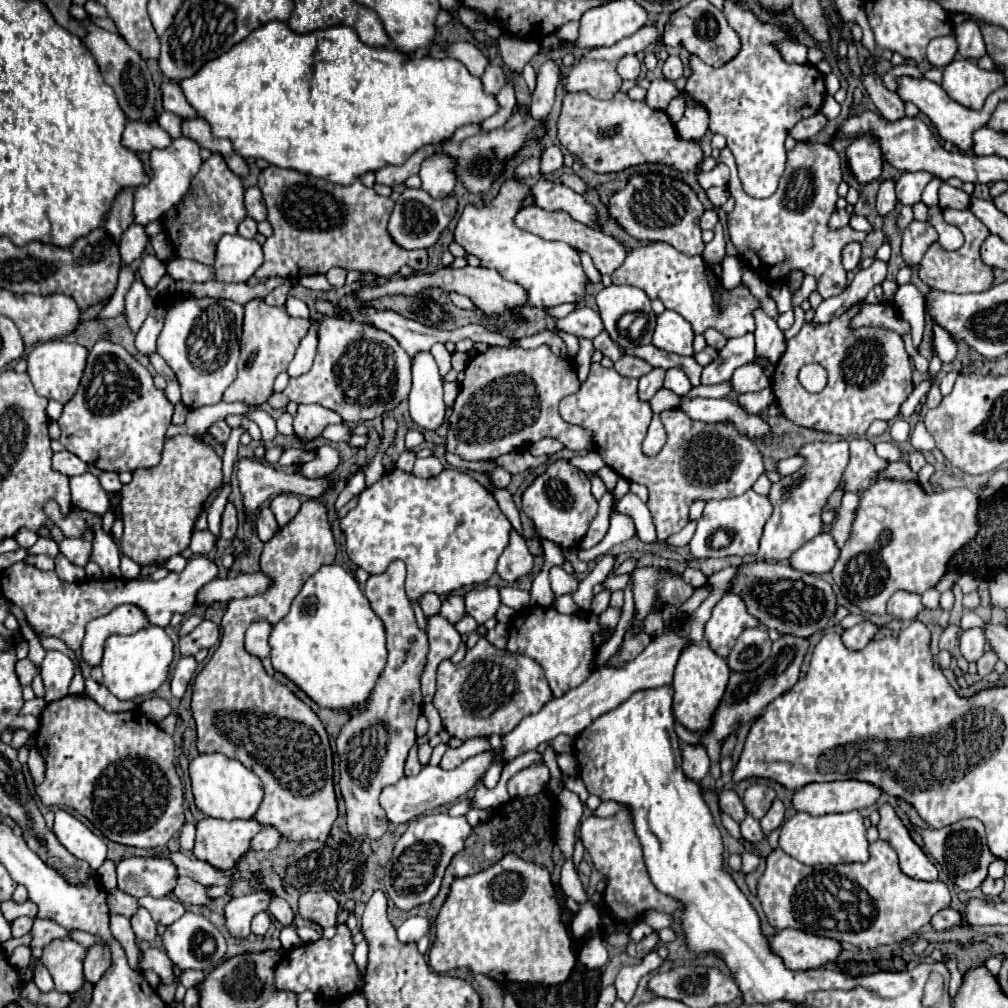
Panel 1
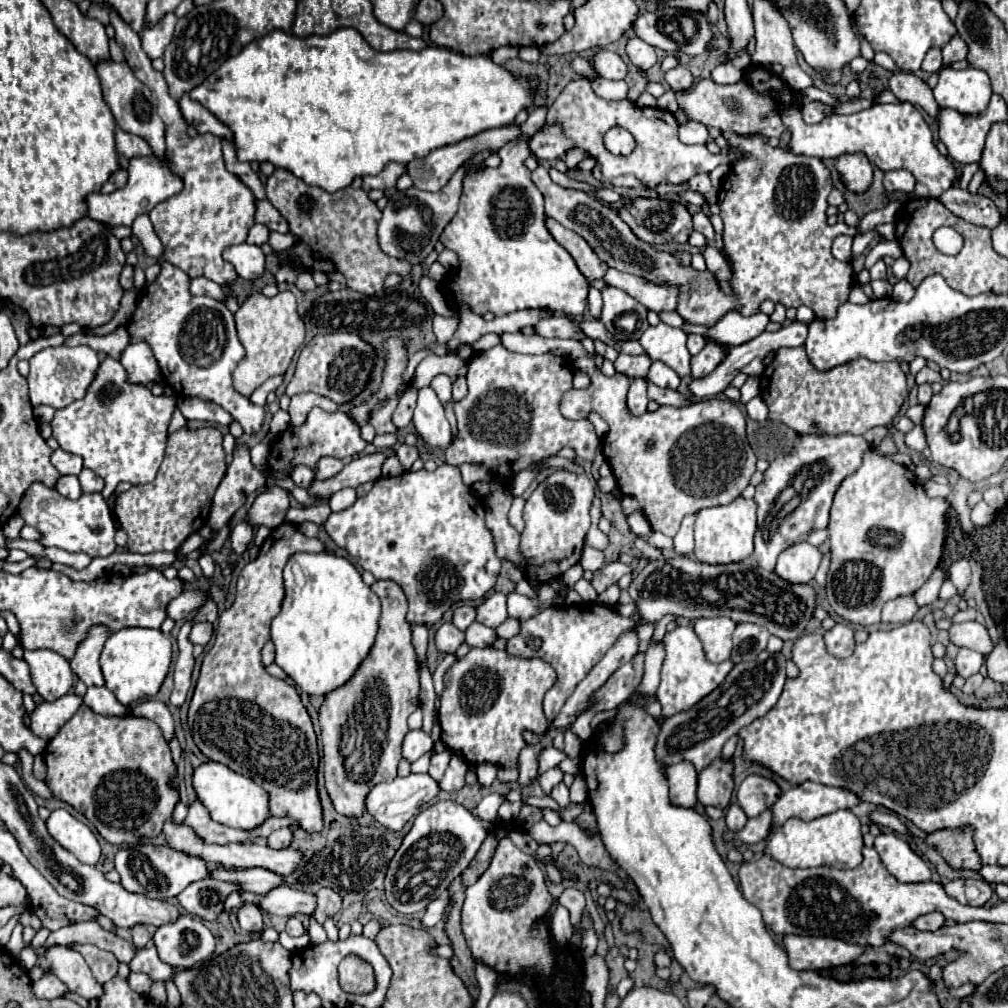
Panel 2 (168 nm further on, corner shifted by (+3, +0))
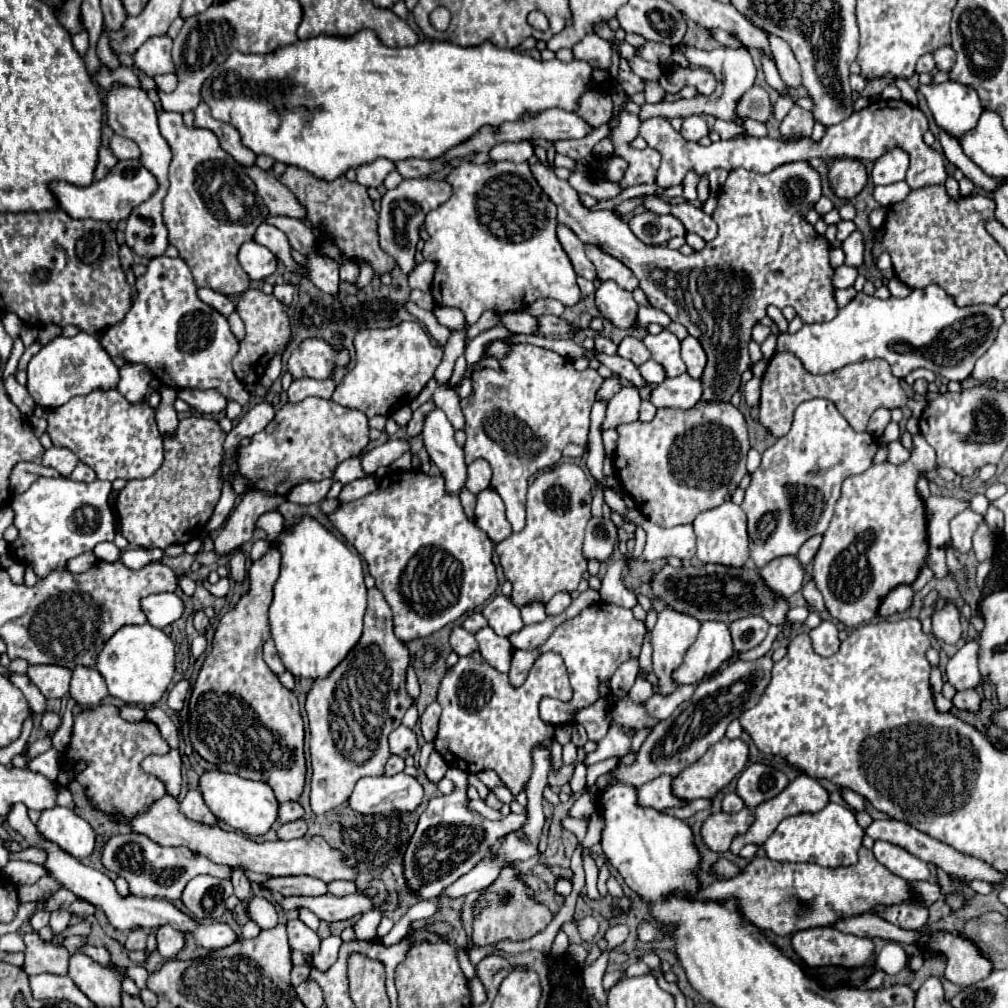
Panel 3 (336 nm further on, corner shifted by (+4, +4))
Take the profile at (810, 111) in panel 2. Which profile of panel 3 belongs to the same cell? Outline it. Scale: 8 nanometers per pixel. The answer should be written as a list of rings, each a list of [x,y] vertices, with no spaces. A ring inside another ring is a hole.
[[[794,105],[790,109],[790,113],[784,117],[784,121],[780,125],[780,133],[786,139],[788,137],[808,137],[812,133],[812,127],[814,127],[812,113]]]

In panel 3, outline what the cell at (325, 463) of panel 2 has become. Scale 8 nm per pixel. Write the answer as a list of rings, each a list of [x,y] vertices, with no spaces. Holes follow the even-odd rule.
[[[352,457],[352,459],[346,459],[346,461],[338,463],[336,469],[334,469],[334,475],[332,475],[332,479],[340,481],[340,483],[350,483],[350,481],[360,479],[360,477],[366,477],[366,475],[364,475],[364,471],[360,467],[358,457]]]

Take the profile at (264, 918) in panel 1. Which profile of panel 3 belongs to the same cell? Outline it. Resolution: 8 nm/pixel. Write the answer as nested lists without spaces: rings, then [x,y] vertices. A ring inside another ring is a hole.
[[[232,869],[232,883],[234,883],[234,895],[246,903],[250,899],[250,881],[246,879],[242,869]]]

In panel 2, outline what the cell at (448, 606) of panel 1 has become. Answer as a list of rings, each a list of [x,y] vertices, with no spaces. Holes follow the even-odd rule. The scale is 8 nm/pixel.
[[[457,607],[453,613],[453,625],[461,631],[465,631],[475,621],[475,609],[473,607]]]

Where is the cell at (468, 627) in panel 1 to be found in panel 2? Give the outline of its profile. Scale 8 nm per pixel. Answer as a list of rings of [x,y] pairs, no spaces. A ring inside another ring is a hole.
[[[477,621],[467,627],[465,635],[467,635],[467,645],[471,645],[471,647],[493,647],[493,643],[497,639],[495,629],[489,629]]]

